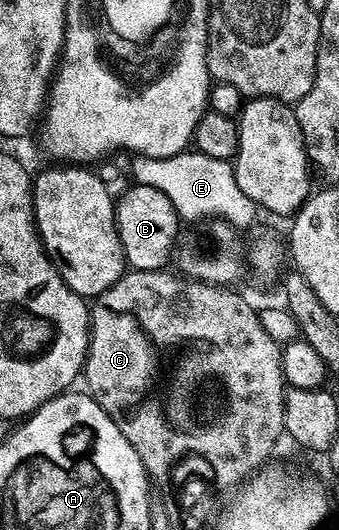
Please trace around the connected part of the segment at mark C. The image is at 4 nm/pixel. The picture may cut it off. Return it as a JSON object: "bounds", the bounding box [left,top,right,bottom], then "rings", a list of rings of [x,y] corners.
{"bounds":[83,303,159,411],"rings":[[[97,303],[96,306],[94,304],[90,312],[90,348],[87,350],[87,359],[84,363],[83,379],[84,381],[86,379],[88,390],[91,393],[94,391],[105,393],[105,395],[91,395],[105,411],[108,411],[108,409],[121,409],[121,407],[137,401],[139,395],[149,385],[149,379],[151,379],[153,367],[155,367],[155,354],[159,349],[132,312],[109,309],[108,306],[102,303]]]}

